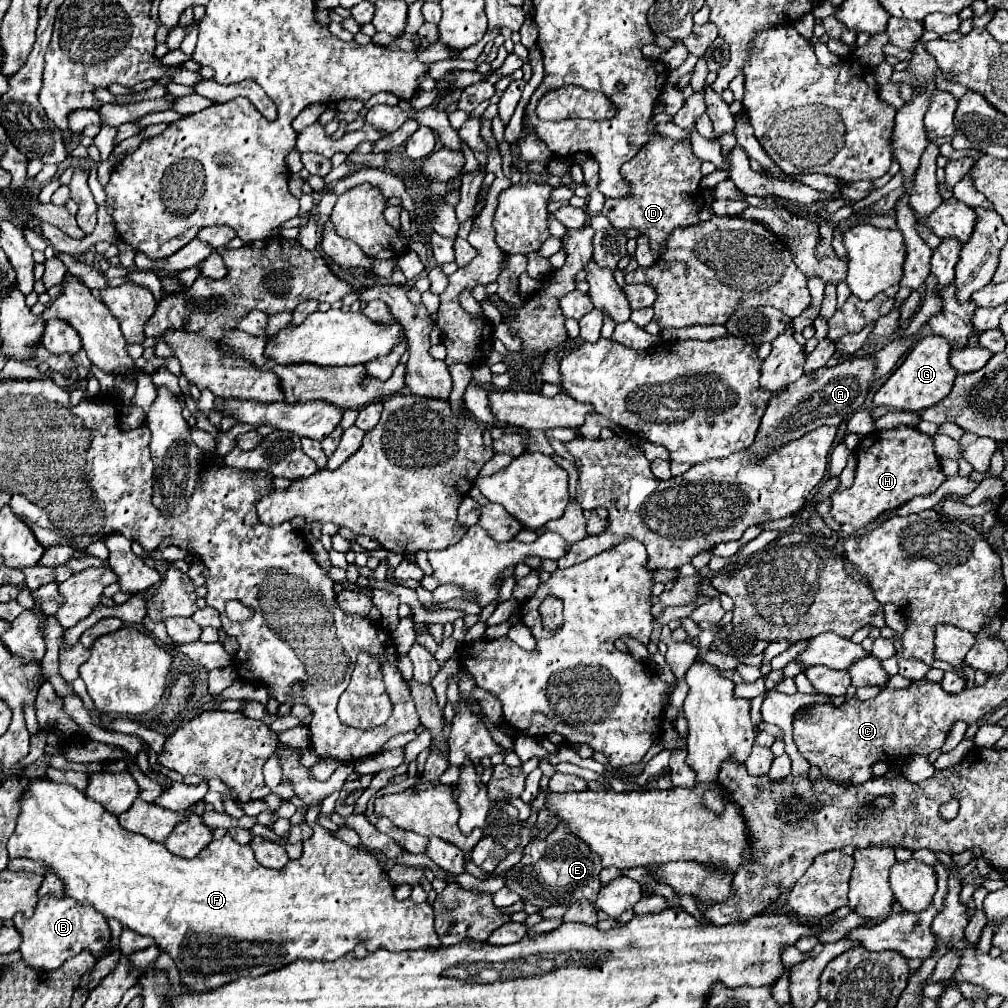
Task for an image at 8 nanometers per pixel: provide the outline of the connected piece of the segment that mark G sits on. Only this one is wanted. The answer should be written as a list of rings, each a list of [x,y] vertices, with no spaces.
[[[926,336],[916,342],[914,350],[906,356],[900,368],[874,392],[874,404],[910,412],[922,412],[938,404],[942,398],[948,396],[956,378],[956,370],[950,366],[950,352],[952,346],[942,336]]]

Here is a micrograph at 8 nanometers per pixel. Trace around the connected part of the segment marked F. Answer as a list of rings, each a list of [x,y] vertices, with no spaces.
[[[36,780],[30,782],[30,788],[24,794],[24,802],[22,802],[22,810],[18,816],[18,824],[14,834],[8,840],[8,854],[10,858],[32,858],[32,860],[42,860],[46,862],[54,874],[64,882],[64,890],[66,894],[70,894],[80,906],[82,904],[92,904],[102,916],[106,918],[114,918],[118,920],[124,928],[130,928],[142,936],[150,936],[154,938],[156,946],[170,954],[180,970],[182,976],[182,984],[188,986],[190,990],[202,992],[202,990],[212,990],[218,988],[222,984],[228,984],[240,976],[260,976],[266,974],[270,970],[282,968],[290,962],[298,959],[306,960],[336,960],[348,952],[354,950],[354,946],[364,940],[368,952],[374,952],[376,948],[386,948],[390,952],[402,952],[402,950],[418,950],[418,948],[438,948],[438,936],[434,932],[434,914],[432,914],[432,904],[424,902],[424,904],[416,904],[412,898],[406,900],[396,900],[394,898],[394,884],[390,880],[390,876],[386,874],[384,868],[380,868],[380,864],[376,862],[376,858],[372,858],[370,854],[364,854],[348,844],[344,844],[342,840],[334,838],[326,828],[322,828],[320,824],[314,824],[314,834],[304,842],[304,852],[298,860],[290,860],[282,870],[270,870],[264,868],[262,864],[256,862],[254,852],[250,846],[242,846],[238,842],[234,842],[228,834],[212,840],[196,858],[178,858],[174,854],[168,852],[168,848],[164,844],[156,844],[152,840],[148,840],[146,836],[140,834],[132,834],[128,830],[124,830],[118,824],[118,818],[106,810],[102,810],[102,806],[98,806],[98,802],[92,802],[90,798],[86,798],[80,790],[66,786],[66,784],[54,784],[50,780]]]

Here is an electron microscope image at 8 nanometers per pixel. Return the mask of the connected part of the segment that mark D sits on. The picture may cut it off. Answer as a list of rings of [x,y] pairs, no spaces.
[[[692,94],[682,110],[674,116],[676,126],[686,130],[688,136],[684,140],[674,140],[670,136],[654,132],[654,138],[650,138],[648,146],[644,146],[632,160],[622,166],[622,178],[626,178],[630,194],[626,198],[606,198],[602,208],[602,214],[614,228],[618,228],[618,224],[620,228],[632,226],[640,232],[640,236],[646,236],[656,258],[662,258],[664,244],[676,228],[700,224],[698,214],[702,212],[706,202],[700,192],[700,158],[696,158],[692,152],[690,134],[694,132],[696,118],[702,116],[704,110],[704,94]]]

